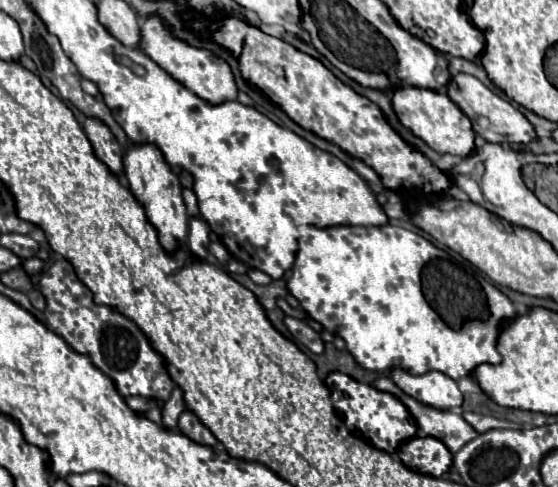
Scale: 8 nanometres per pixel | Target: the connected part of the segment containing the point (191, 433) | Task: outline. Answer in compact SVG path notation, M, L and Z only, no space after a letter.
M184 411L178 419L178 429L180 433L188 435L194 443L200 443L200 445L206 445L206 447L214 447L218 441L214 439L214 435L198 421L196 415L192 415L190 411Z

